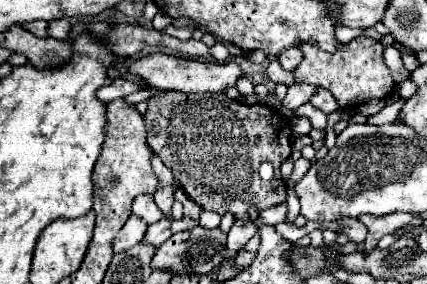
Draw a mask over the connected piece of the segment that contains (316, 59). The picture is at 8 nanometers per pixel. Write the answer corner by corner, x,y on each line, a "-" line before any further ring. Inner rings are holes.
361,35
345,45
339,45
339,49
335,53
327,53
311,43
303,43
301,51
305,57
303,57
301,65
293,71
295,81
325,87
327,91
331,91
335,95
341,109
365,103
373,97
385,99
395,89
391,69
383,61
383,45
371,37

